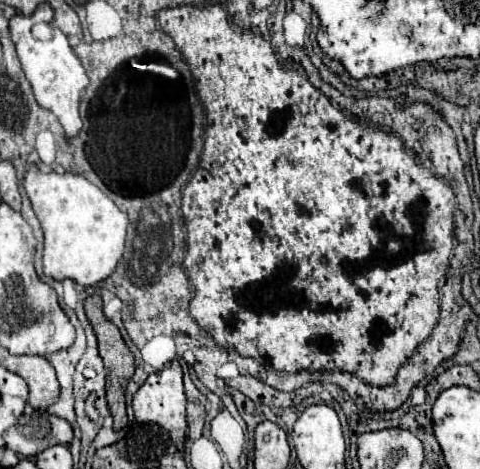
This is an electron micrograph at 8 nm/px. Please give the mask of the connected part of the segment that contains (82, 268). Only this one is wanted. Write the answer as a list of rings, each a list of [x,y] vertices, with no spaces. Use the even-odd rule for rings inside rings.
[[[30,165],[24,189],[44,231],[44,273],[62,281],[74,279],[82,287],[110,277],[124,253],[130,217],[116,207],[96,185],[76,173],[40,173]]]

